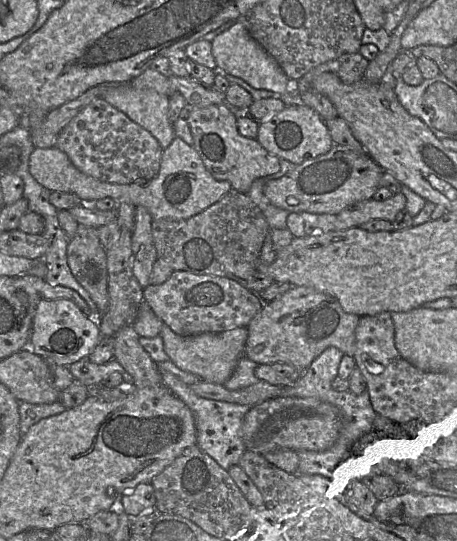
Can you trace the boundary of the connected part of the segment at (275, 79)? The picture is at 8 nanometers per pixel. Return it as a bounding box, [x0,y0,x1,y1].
[211,20,295,94]

